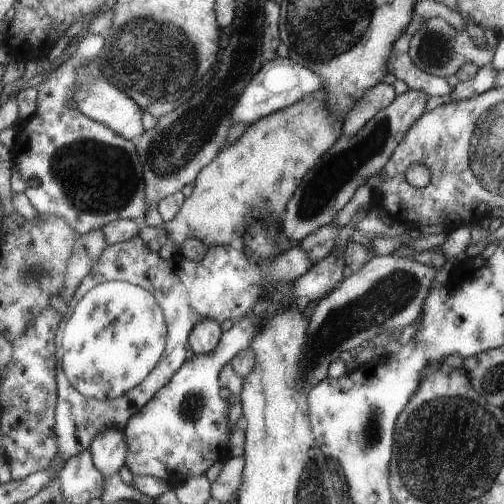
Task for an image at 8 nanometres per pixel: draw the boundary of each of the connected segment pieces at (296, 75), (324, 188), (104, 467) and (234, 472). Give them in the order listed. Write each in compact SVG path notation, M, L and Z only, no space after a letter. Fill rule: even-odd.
M275 57L263 63L258 73L251 78L250 85L243 90L242 96L231 108L231 121L232 123L241 122L246 126L253 124L255 120L294 104L319 88L321 89L321 80L309 68L304 68L288 57Z
M408 89L395 96L393 102L379 110L373 118L369 118L353 136L347 138L341 135L302 179L282 214L279 232L289 241L299 243L317 228L331 223L333 216L351 199L353 192L359 186L365 185L365 181L387 163L405 132L425 110L428 98L421 90Z
M113 428L103 430L90 443L89 454L95 470L101 472L103 478L117 474L124 466L126 454L122 432Z
M235 457L227 459L222 470L219 471L215 480L211 483L209 494L211 499L219 503L227 502L231 498L236 498L236 491L241 484L241 470L243 470L244 459Z

